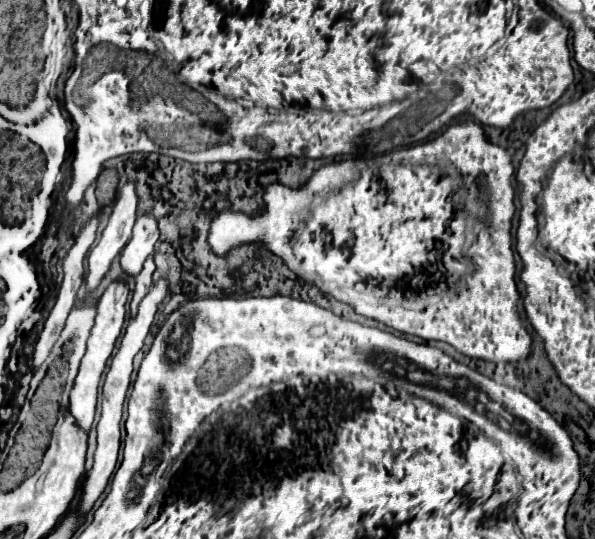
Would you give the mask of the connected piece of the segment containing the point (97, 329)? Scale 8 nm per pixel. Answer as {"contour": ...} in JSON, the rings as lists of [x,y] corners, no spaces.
{"contour":[[[114,280],[102,294],[100,298],[100,304],[98,304],[98,316],[96,316],[96,324],[92,328],[92,334],[88,338],[88,348],[86,348],[86,354],[82,358],[82,364],[80,364],[80,372],[76,376],[76,382],[74,382],[74,388],[70,392],[70,412],[72,416],[76,418],[76,424],[82,424],[84,430],[90,430],[90,424],[94,420],[94,410],[96,410],[96,402],[98,402],[98,388],[100,388],[100,378],[102,378],[102,372],[106,368],[106,362],[114,350],[114,344],[120,336],[120,330],[122,330],[122,324],[124,324],[124,306],[126,306],[126,300],[128,300],[128,284],[124,280]]]}

